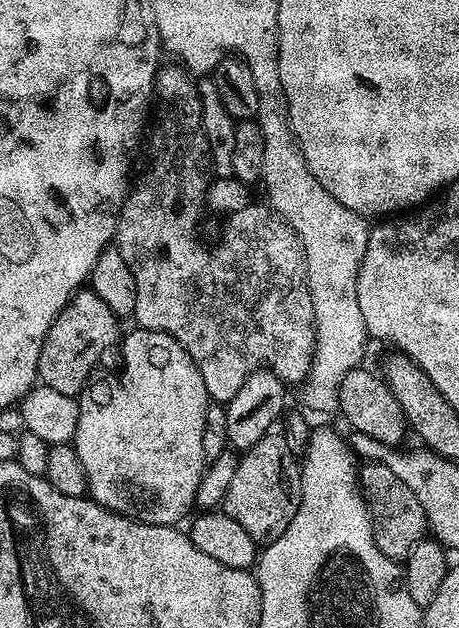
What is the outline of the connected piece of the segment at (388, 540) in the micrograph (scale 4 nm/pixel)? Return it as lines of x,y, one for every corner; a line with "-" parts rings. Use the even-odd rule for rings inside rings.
366,462
358,470
357,480
367,503
367,514
371,517
373,539
377,547
381,547
381,555
397,563
402,562
409,555
409,551
413,551
417,542
424,540
429,529
426,513
418,502
417,495
403,479
393,475
389,467
379,462

